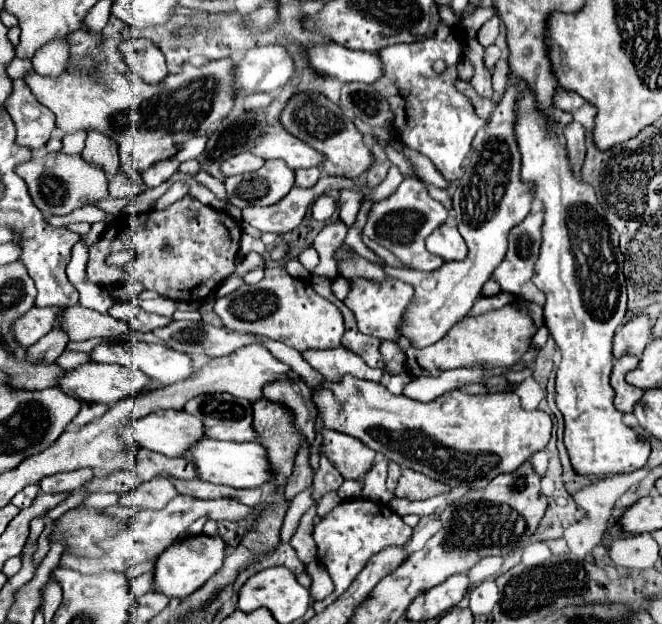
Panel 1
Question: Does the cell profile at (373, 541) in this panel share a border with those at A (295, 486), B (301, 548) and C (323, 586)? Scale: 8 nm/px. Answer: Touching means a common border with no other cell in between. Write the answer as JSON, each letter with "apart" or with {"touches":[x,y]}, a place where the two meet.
{"A":"apart","B":{"touches":[315,542]},"C":{"touches":[329,577]}}

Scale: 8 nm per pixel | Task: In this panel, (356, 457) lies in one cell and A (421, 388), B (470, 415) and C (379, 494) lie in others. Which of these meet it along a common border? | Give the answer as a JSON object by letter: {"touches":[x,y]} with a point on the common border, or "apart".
{"A":"apart","B":{"touches":[355,437]},"C":{"touches":[369,470]}}

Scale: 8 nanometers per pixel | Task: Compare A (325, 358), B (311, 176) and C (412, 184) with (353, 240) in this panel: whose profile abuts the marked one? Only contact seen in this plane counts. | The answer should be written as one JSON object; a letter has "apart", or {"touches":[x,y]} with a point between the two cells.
{"A":"apart","B":"apart","C":{"touches":[365,223]}}

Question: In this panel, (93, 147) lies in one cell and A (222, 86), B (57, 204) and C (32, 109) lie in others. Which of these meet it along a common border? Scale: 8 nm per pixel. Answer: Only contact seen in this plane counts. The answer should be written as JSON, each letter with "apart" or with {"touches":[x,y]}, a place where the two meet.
{"A":{"touches":[108,138]},"B":{"touches":[96,164]},"C":"apart"}

